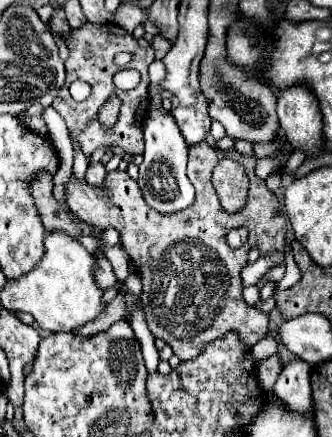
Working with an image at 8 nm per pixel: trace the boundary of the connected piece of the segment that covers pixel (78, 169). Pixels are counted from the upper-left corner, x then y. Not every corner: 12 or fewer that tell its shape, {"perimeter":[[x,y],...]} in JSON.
{"perimeter":[[74,145],[74,173],[84,181],[88,159]]}

